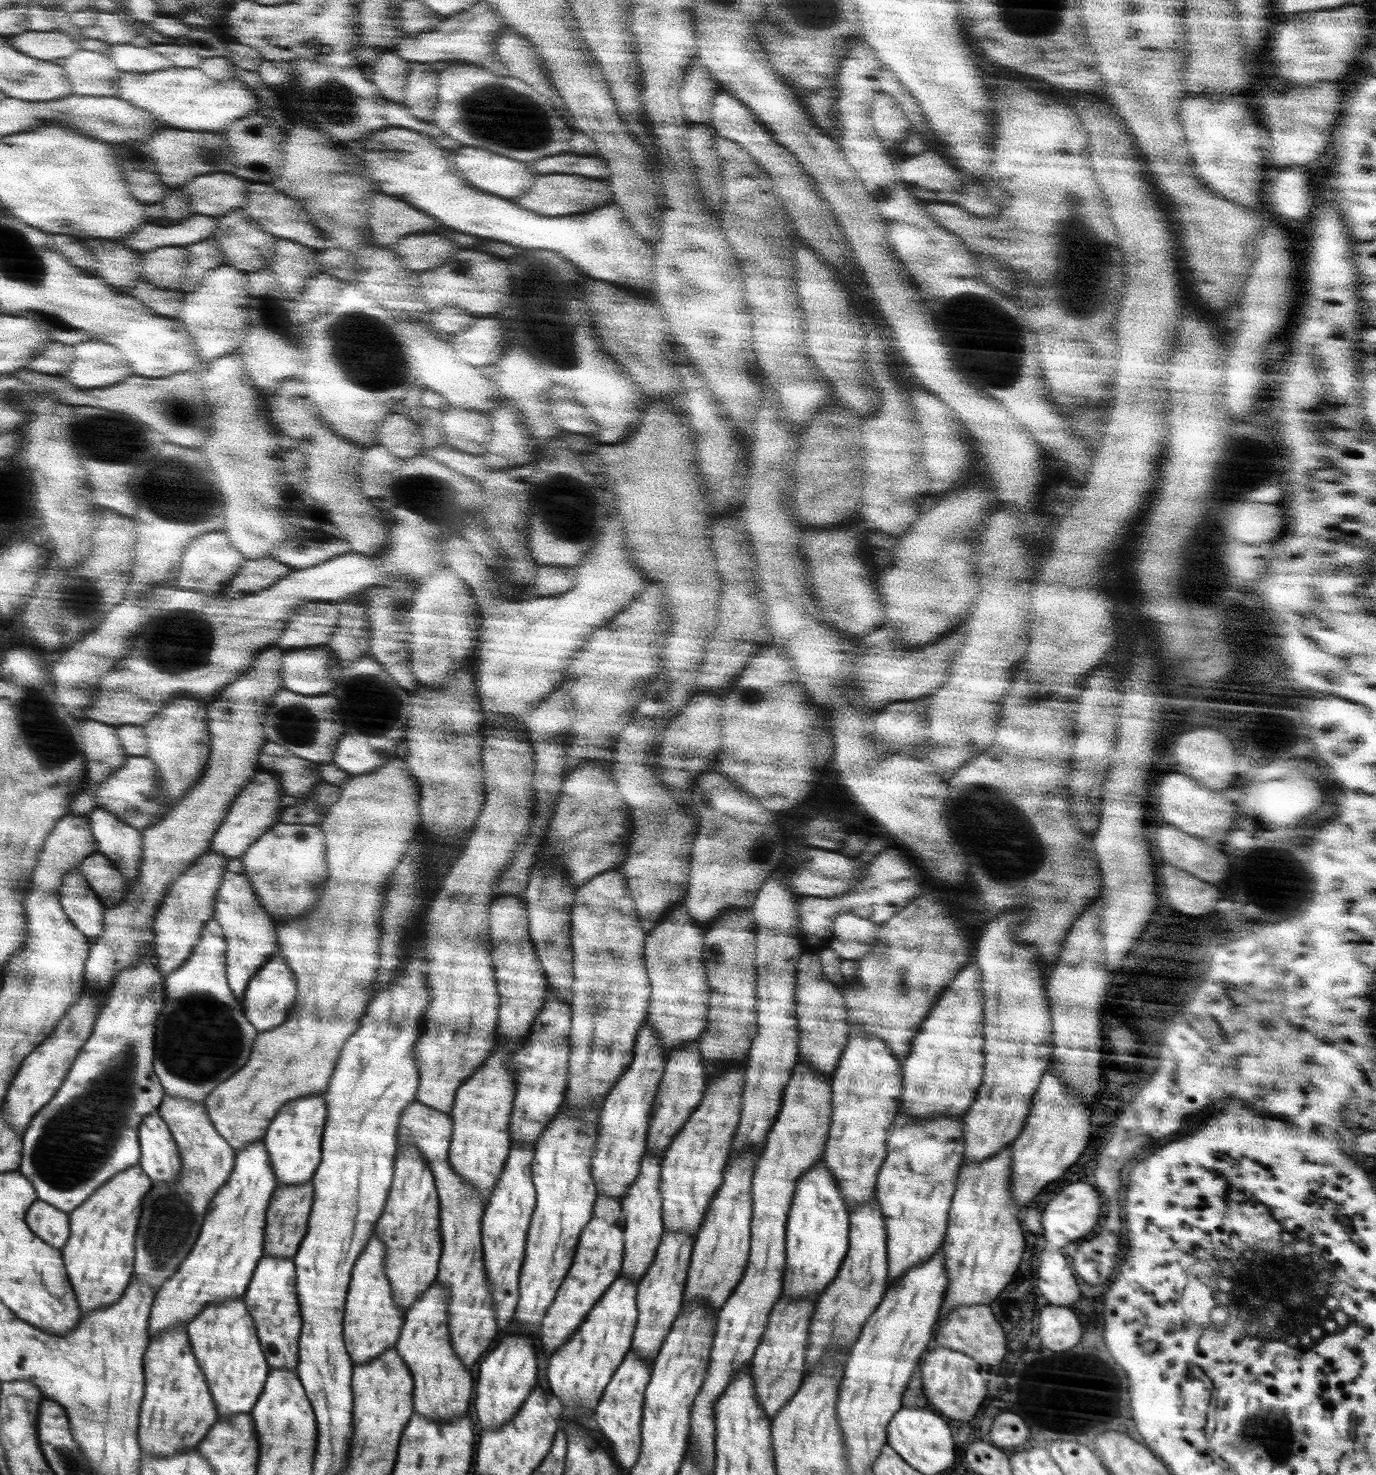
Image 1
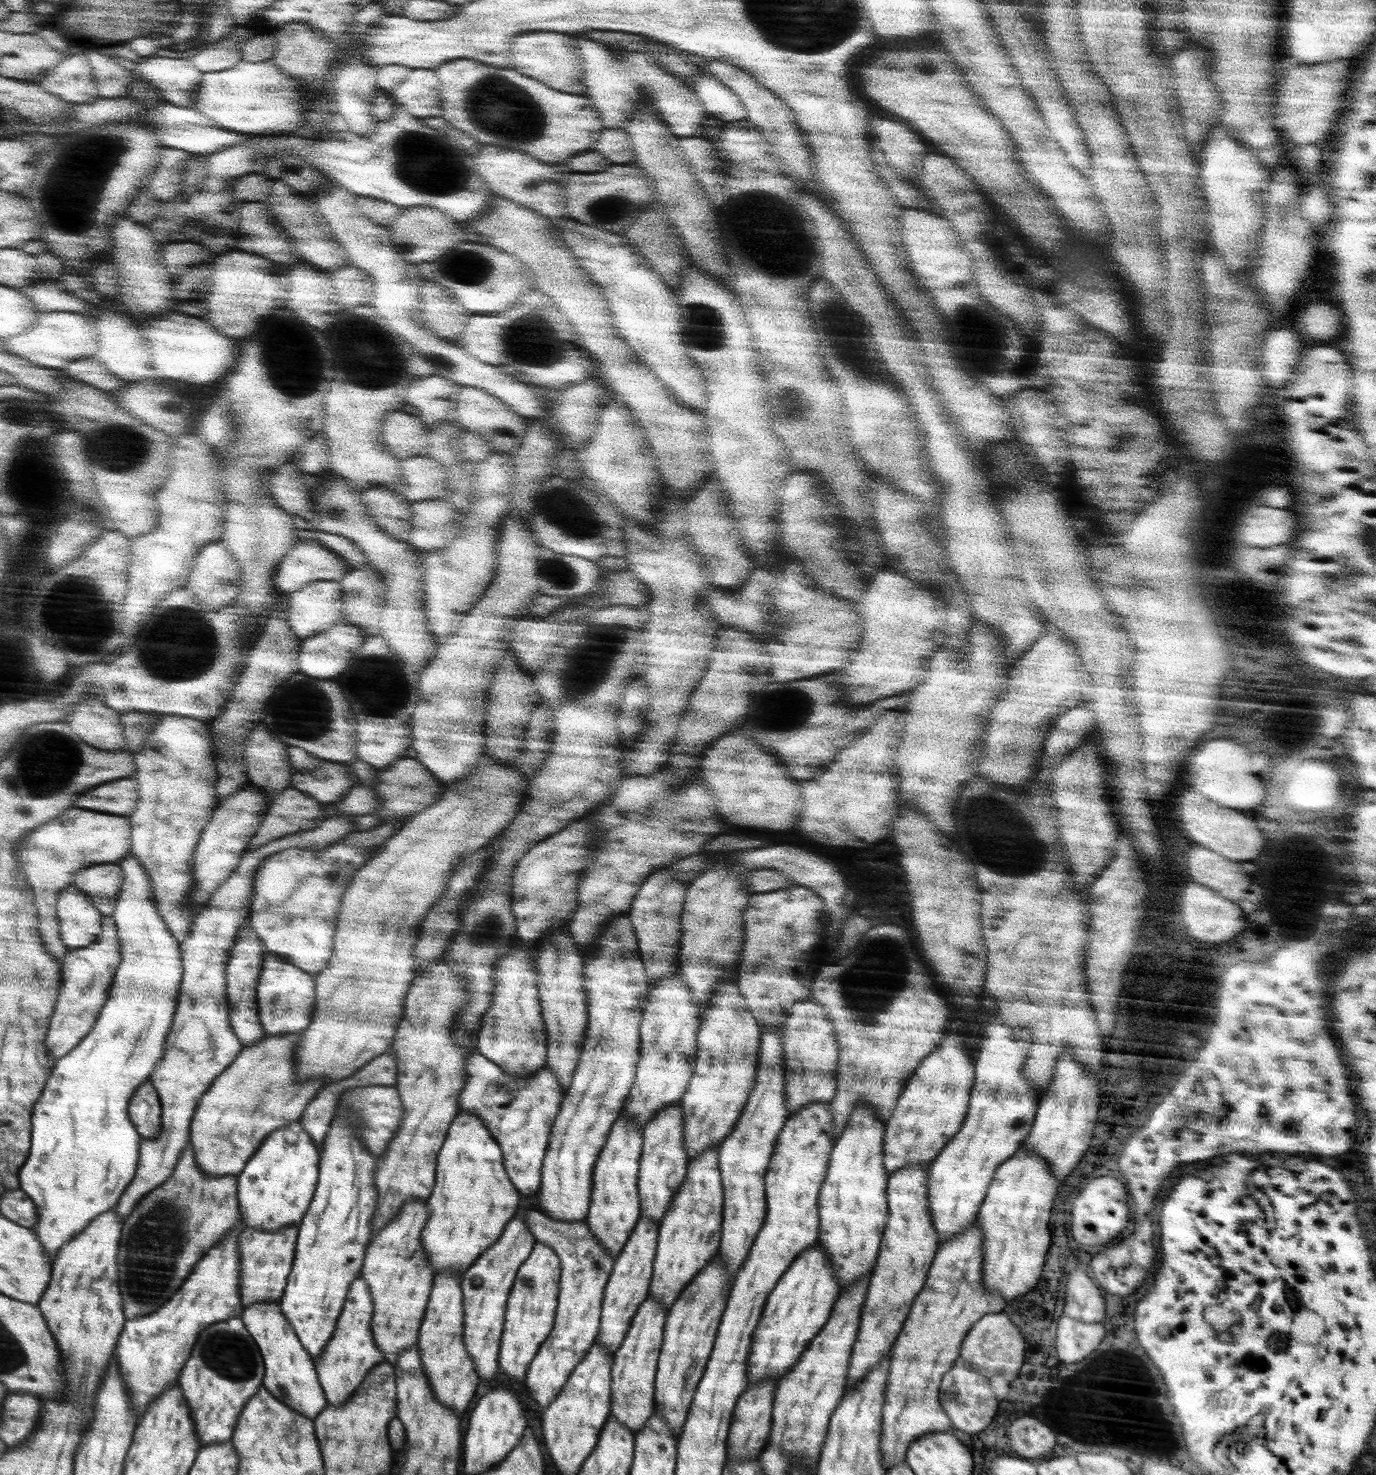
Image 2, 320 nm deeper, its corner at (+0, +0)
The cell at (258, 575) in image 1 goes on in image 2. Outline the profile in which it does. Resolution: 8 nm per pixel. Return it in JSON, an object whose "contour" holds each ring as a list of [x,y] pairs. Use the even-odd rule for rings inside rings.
{"contour":[[[306,540],[296,544],[279,562],[274,584],[281,592],[293,593],[319,580],[339,581],[354,568],[326,545]]]}

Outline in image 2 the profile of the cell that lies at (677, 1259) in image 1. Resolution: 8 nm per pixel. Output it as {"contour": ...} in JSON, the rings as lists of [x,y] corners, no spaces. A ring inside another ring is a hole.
{"contour":[[[648,1296],[634,1316],[621,1348],[613,1355],[613,1417],[635,1434],[643,1430],[647,1420],[653,1416],[652,1410],[654,1410],[656,1401],[654,1398],[654,1374],[657,1374],[656,1360],[658,1360],[658,1354],[661,1354],[667,1318],[668,1308],[658,1305],[658,1301],[654,1301],[654,1297]]]}

